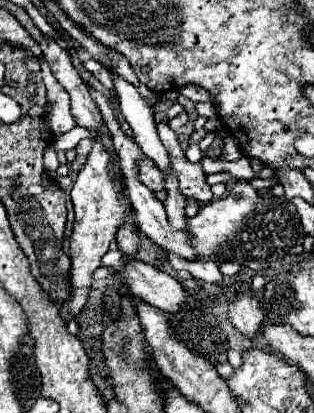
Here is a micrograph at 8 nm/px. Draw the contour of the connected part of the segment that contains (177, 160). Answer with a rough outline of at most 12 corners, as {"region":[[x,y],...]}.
{"region":[[157,123],[159,137],[171,155],[185,197],[201,203],[213,199],[201,163],[187,161],[177,135]]}

